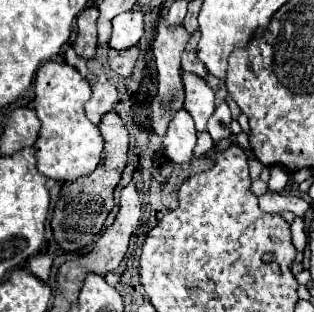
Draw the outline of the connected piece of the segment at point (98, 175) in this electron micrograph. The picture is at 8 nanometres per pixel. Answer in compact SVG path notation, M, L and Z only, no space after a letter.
M108 112L104 114L102 122L100 122L100 132L104 136L104 154L102 154L102 162L100 166L70 184L62 186L60 198L56 202L54 208L54 216L52 216L52 234L56 244L64 250L64 252L76 252L88 244L92 244L98 234L104 228L104 220L110 214L110 210L114 208L114 188L118 186L124 166L126 166L126 150L128 150L128 132L126 126L122 124L120 116L116 112Z

